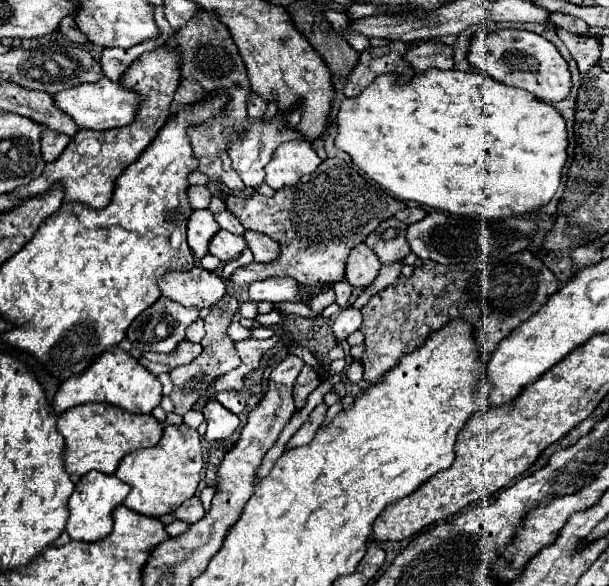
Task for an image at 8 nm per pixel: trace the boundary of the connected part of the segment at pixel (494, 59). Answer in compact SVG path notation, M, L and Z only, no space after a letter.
M515 29L491 31L473 41L467 59L475 63L479 69L483 69L491 79L497 79L499 83L511 87L525 89L545 103L563 101L571 91L571 73L567 61L551 41L537 33Z

